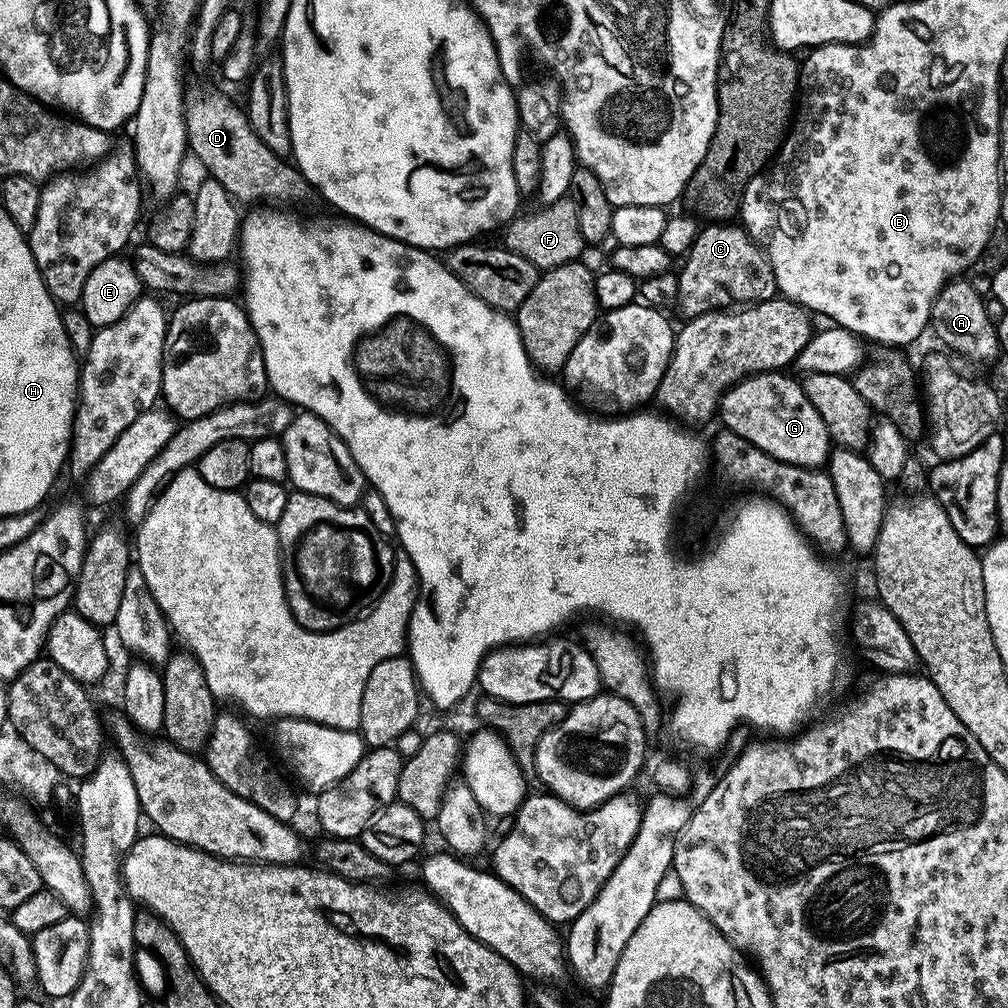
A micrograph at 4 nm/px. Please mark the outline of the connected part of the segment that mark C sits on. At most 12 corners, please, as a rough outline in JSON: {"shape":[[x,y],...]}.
{"shape":[[708,222],[678,268],[691,318],[771,300],[774,270],[736,222]]}

